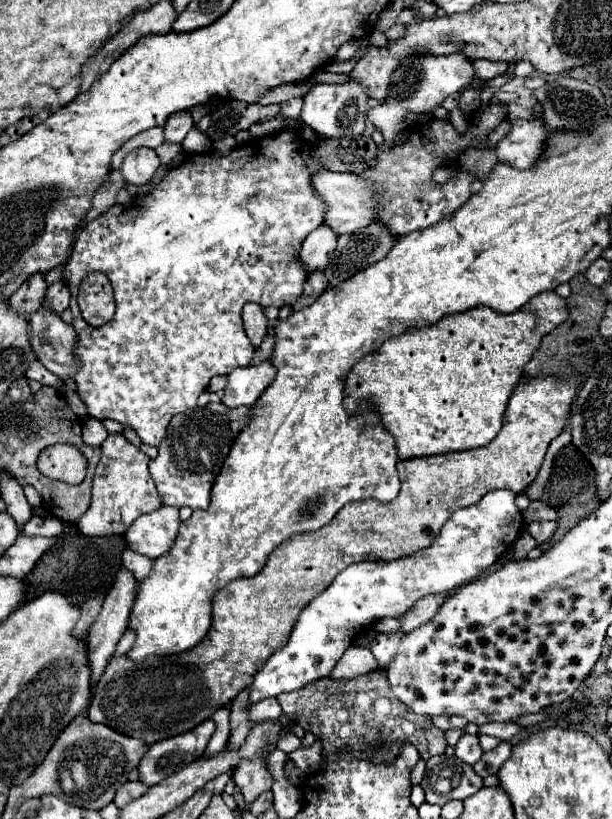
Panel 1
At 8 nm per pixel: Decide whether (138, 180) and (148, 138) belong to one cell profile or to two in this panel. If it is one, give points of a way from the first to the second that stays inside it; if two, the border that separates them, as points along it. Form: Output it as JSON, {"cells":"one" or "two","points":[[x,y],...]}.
{"cells":"two","points":[[120,170],[123,160],[127,157],[127,154],[130,154],[131,152],[133,152],[133,150],[138,150],[139,148],[144,147],[155,149]]}

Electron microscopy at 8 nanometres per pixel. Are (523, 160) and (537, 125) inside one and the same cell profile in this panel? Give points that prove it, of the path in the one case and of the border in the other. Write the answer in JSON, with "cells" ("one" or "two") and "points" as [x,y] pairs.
{"cells":"one","points":[[528,160]]}

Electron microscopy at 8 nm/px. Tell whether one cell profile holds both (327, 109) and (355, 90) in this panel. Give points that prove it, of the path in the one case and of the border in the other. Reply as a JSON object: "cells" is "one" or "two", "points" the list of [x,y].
{"cells":"one","points":[[340,100]]}

